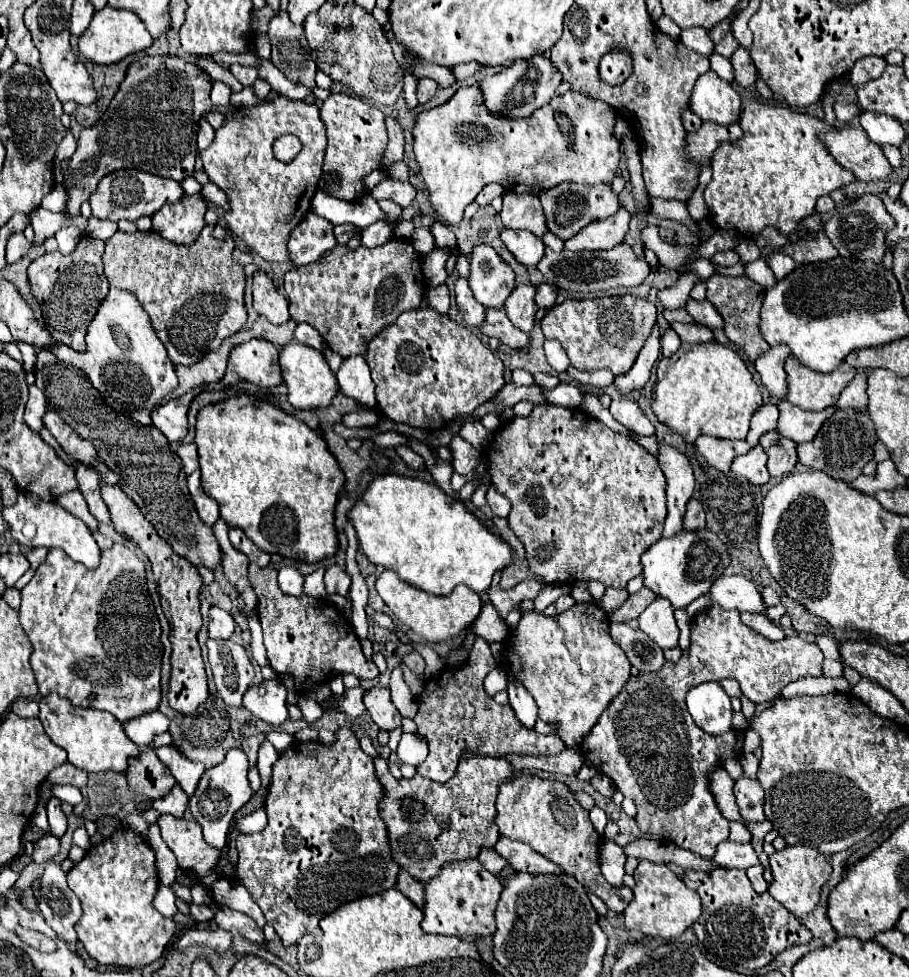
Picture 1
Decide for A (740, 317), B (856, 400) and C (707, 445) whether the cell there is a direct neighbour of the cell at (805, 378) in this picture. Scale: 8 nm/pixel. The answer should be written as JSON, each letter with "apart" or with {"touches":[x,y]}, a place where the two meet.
{"A":"apart","B":{"touches":[845,387]},"C":"apart"}

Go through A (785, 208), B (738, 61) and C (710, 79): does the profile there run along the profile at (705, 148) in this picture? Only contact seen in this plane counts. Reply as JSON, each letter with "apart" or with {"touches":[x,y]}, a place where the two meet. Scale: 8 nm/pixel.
{"A":{"touches":[727,141]},"B":"apart","C":{"touches":[720,123]}}

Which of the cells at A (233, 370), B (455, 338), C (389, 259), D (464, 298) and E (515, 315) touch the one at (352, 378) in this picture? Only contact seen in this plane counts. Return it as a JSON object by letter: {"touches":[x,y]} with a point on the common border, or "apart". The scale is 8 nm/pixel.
{"A":"apart","B":{"touches":[371,379]},"C":{"touches":[352,355]},"D":"apart","E":"apart"}

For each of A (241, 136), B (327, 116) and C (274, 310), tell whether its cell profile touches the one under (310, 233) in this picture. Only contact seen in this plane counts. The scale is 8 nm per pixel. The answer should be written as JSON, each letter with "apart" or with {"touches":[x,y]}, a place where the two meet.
{"A":{"touches":[289,236]},"B":"apart","C":"apart"}

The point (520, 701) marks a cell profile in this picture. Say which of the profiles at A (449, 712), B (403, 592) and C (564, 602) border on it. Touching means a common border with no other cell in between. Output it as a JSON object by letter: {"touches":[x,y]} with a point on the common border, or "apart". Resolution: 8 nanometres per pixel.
{"A":{"touches":[517,718]},"B":"apart","C":"apart"}

